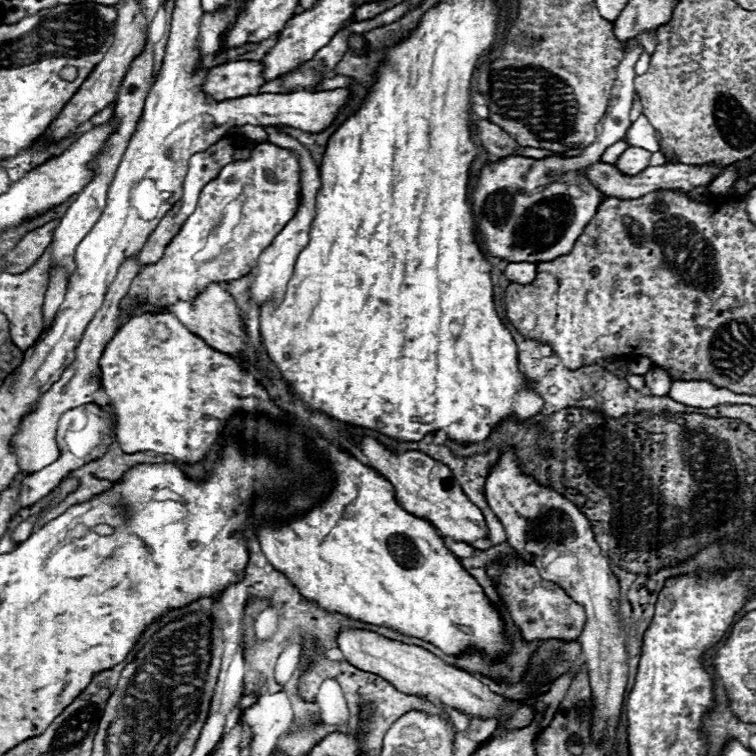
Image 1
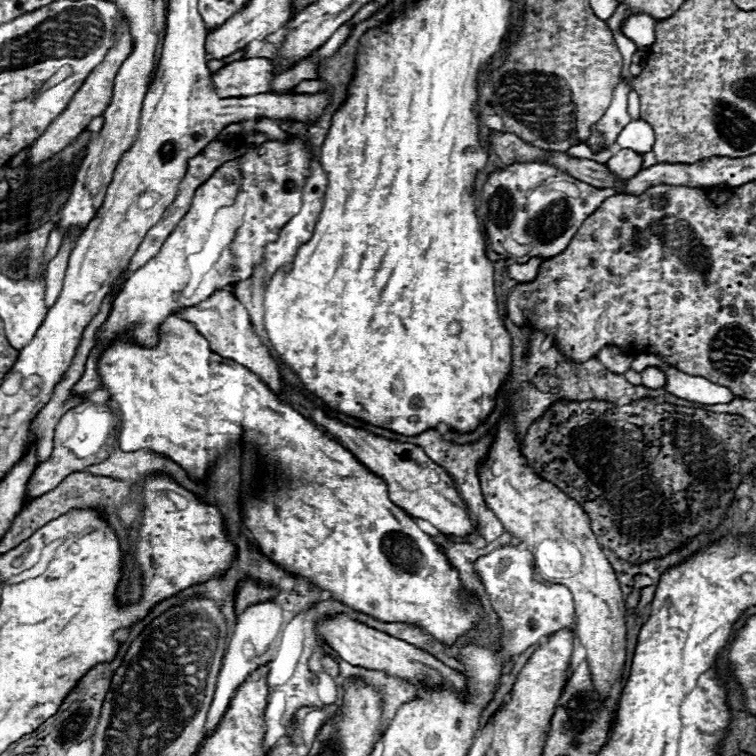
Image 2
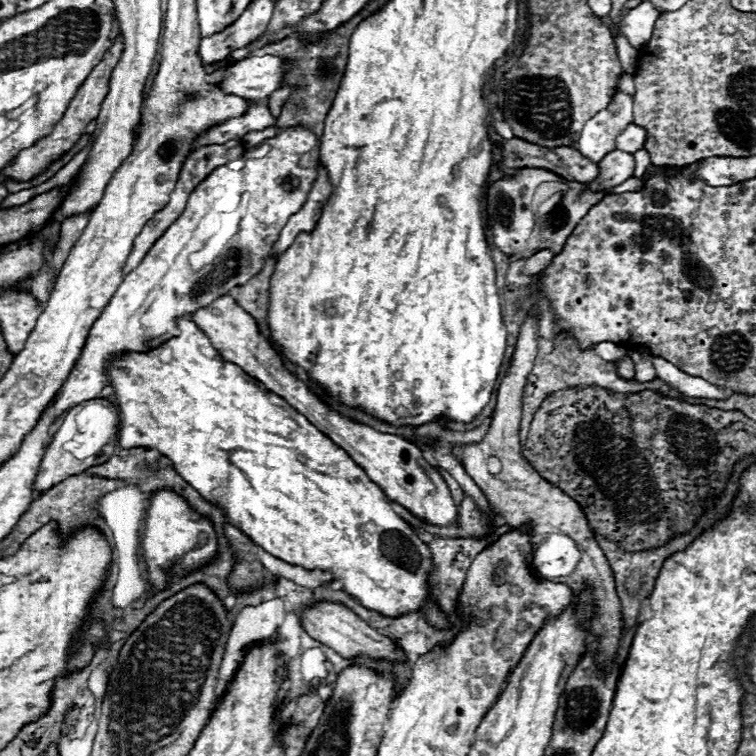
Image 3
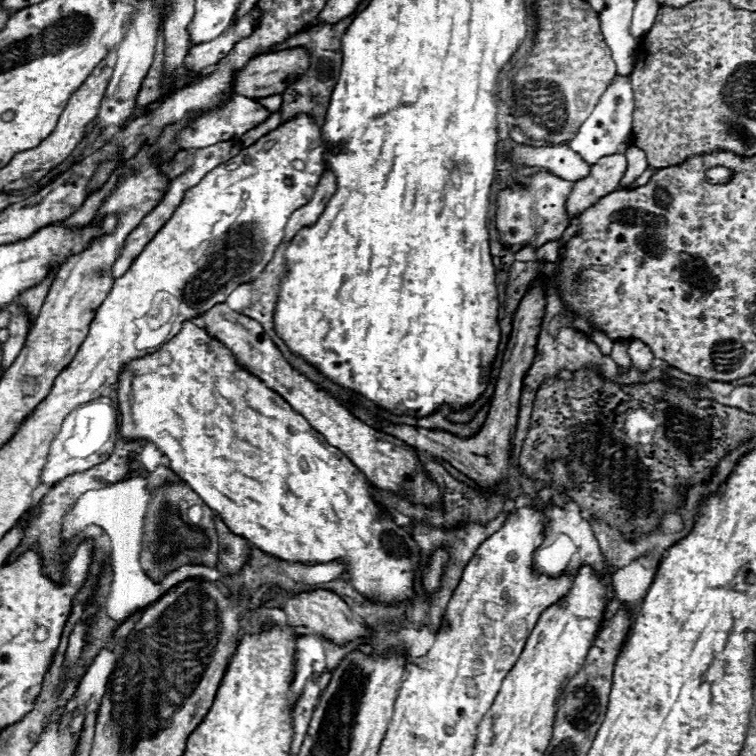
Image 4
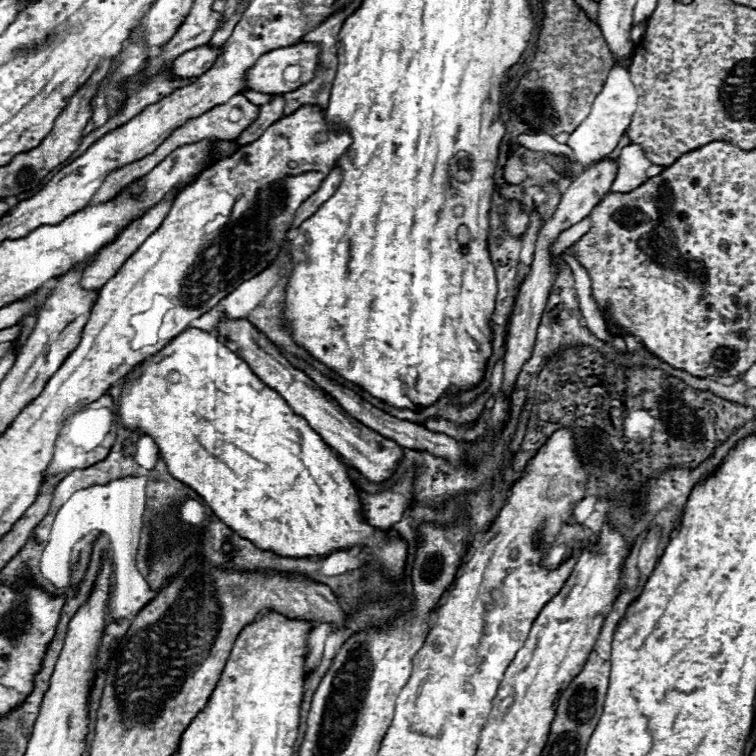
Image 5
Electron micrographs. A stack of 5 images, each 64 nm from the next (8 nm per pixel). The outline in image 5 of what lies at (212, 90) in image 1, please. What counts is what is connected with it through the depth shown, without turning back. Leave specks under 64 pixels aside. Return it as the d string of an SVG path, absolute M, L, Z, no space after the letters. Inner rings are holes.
M294 44L294 46L272 50L268 54L260 56L256 60L256 64L246 70L246 78L244 78L246 84L244 84L242 90L244 92L254 90L254 92L262 92L262 94L290 92L290 90L312 80L316 64L318 64L318 48L314 44Z

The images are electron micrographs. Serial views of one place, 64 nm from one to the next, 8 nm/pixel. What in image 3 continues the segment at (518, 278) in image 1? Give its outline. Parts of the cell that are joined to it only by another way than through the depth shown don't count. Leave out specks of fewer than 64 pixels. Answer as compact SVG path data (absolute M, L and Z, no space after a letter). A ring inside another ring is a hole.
M536 252L534 256L530 256L528 260L526 260L526 266L524 266L524 274L528 274L528 276L532 276L532 274L538 274L540 270L544 270L546 268L546 264L550 264L550 260L554 258L554 254L552 252Z

